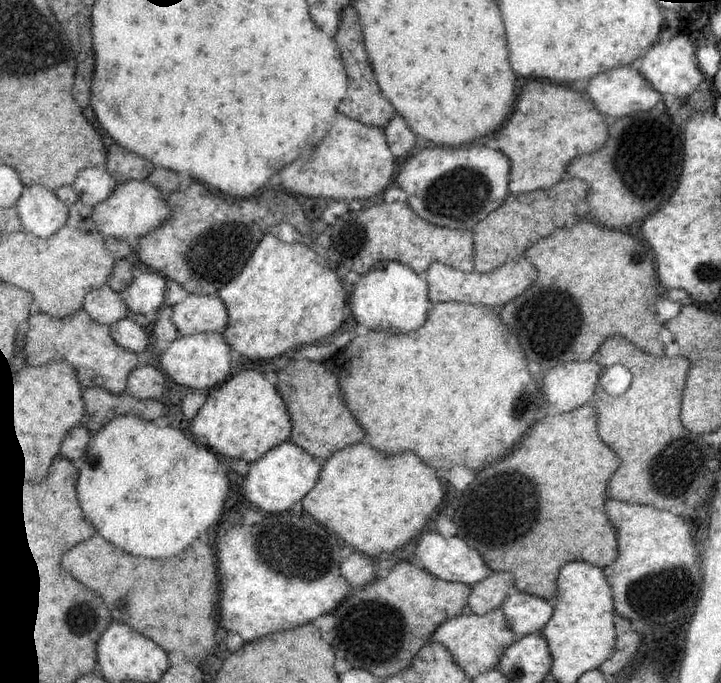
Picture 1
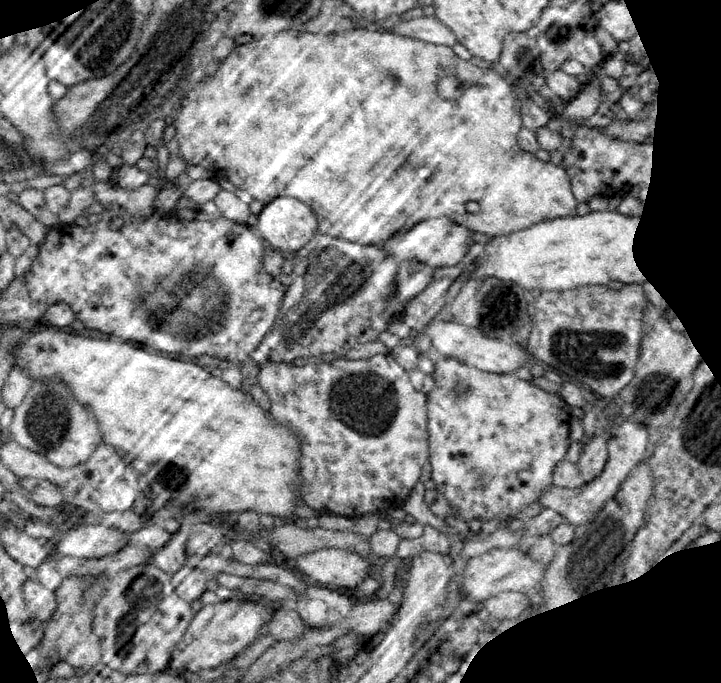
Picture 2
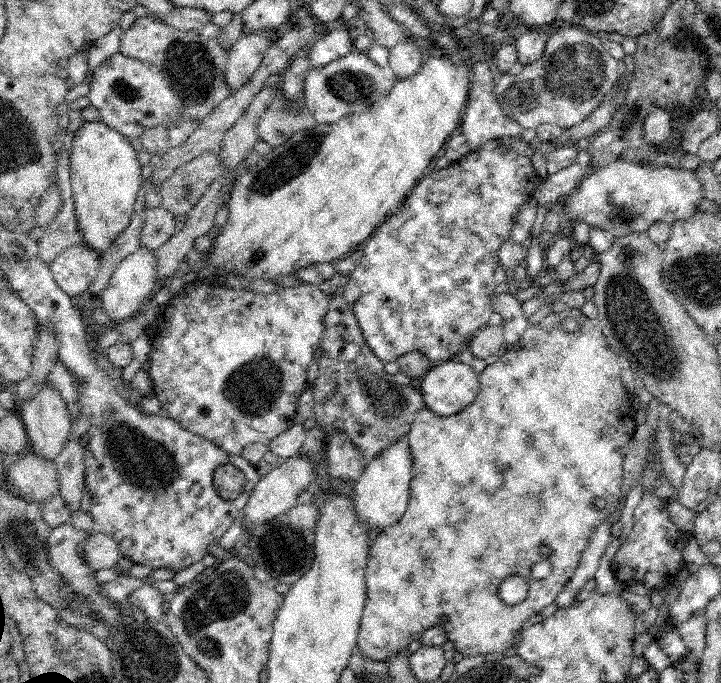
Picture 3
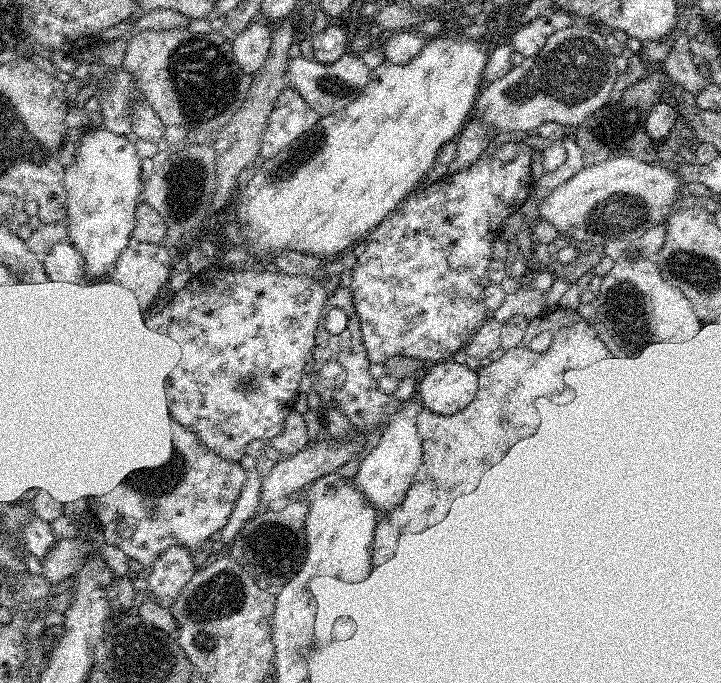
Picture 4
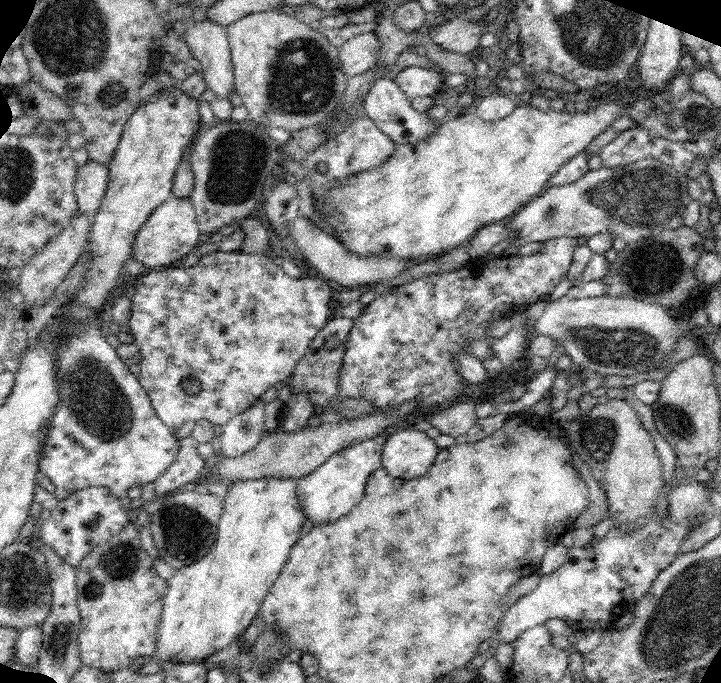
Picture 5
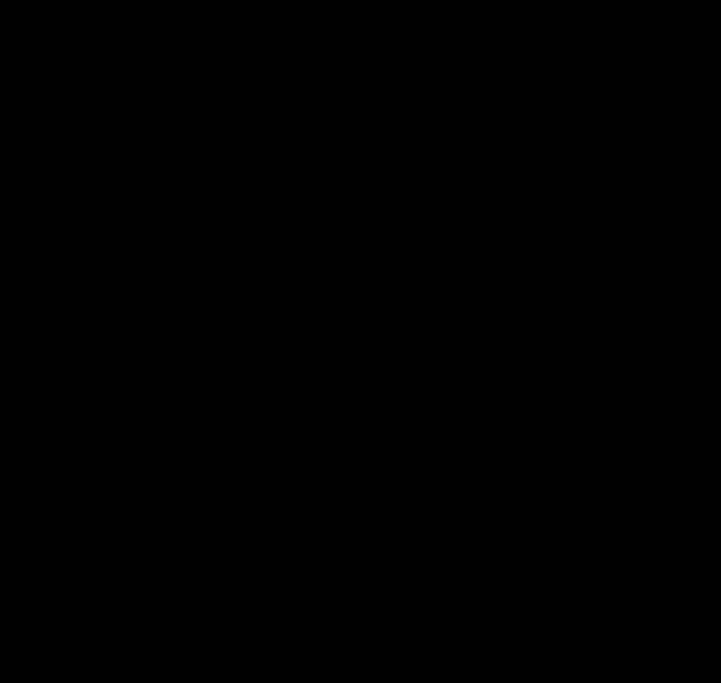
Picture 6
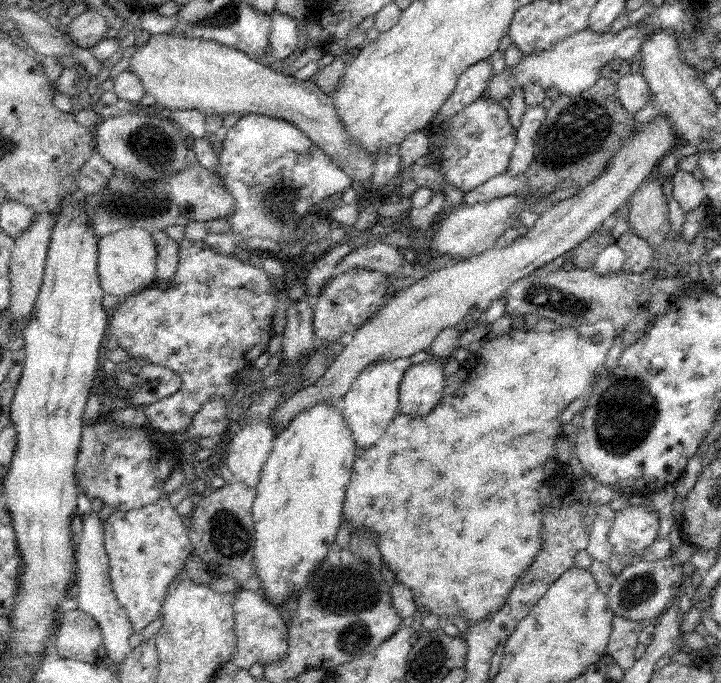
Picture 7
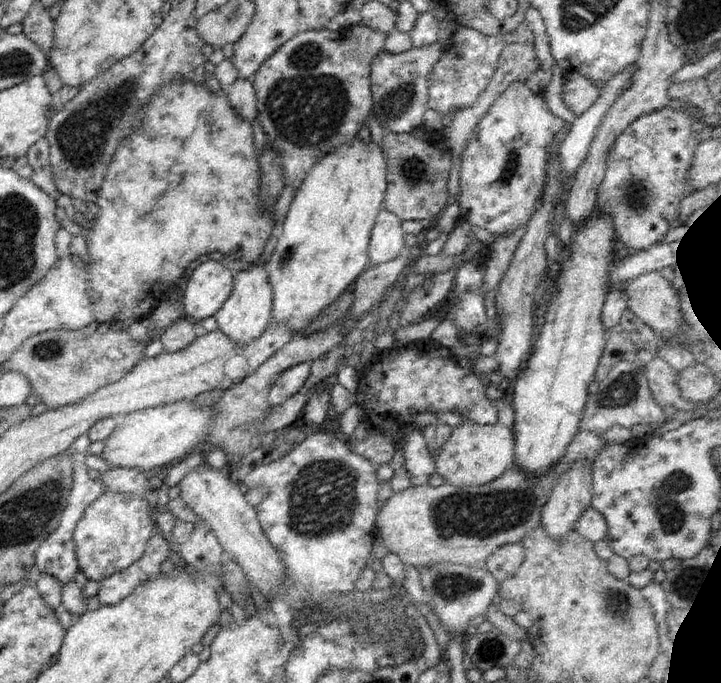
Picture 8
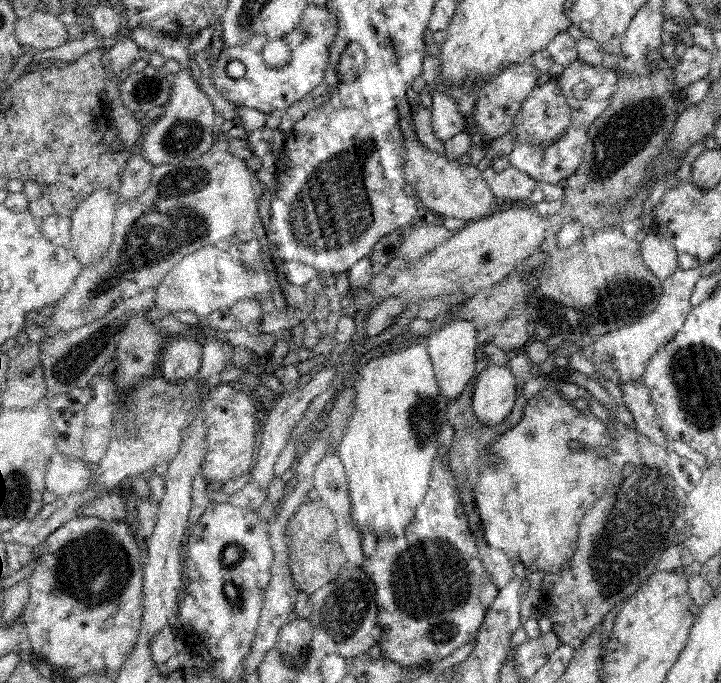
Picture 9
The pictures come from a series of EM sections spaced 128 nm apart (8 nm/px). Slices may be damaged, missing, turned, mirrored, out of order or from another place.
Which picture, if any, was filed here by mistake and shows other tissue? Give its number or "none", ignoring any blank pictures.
1

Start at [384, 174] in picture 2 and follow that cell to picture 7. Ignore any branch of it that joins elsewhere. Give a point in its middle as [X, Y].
[454, 496]

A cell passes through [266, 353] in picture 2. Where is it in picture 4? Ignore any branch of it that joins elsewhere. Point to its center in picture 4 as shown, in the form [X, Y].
[357, 394]

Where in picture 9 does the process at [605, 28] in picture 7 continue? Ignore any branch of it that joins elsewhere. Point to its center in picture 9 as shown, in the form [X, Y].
[642, 41]

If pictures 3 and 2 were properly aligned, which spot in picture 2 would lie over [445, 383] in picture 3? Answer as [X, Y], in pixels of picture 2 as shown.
[285, 232]

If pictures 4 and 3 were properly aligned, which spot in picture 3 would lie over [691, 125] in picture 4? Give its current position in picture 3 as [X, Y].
[691, 125]

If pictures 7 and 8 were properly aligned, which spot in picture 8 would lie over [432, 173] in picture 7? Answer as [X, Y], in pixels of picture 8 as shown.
[161, 503]

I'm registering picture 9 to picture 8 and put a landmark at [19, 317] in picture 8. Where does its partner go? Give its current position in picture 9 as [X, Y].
[676, 323]

